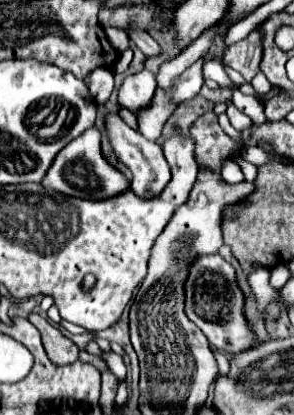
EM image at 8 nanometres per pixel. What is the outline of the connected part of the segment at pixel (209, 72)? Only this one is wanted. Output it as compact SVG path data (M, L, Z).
M207 59L205 69L203 69L203 77L204 79L212 79L219 85L229 85L229 79L225 75L221 59Z

